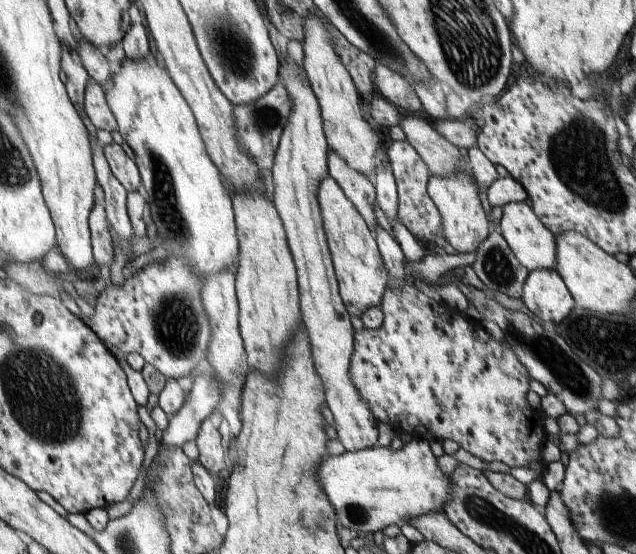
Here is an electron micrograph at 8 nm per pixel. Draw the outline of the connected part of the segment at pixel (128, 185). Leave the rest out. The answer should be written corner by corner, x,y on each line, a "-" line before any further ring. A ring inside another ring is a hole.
110,143
103,146
103,153
113,175
124,185
127,191
136,191
141,183
141,176
136,163
130,159
122,145

